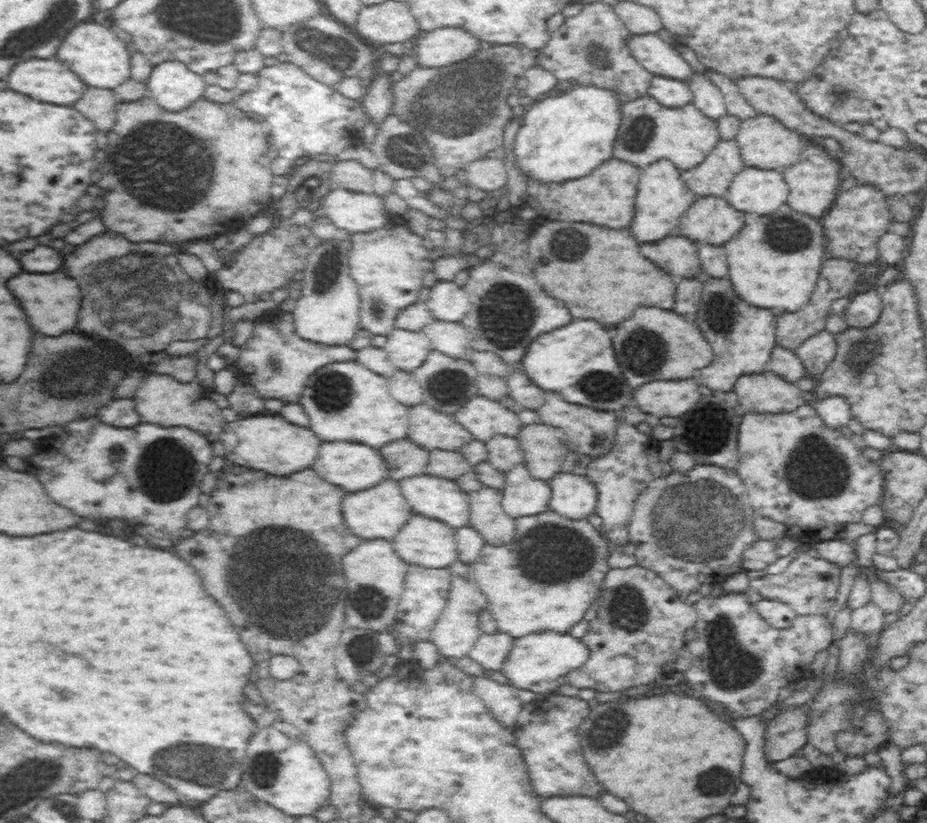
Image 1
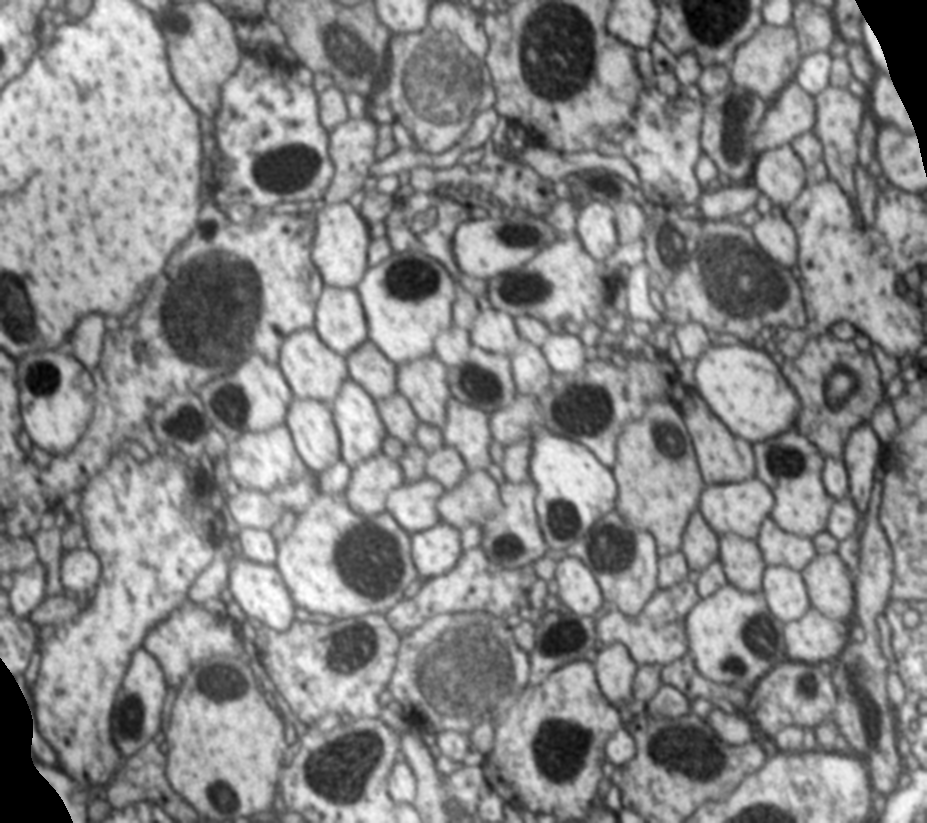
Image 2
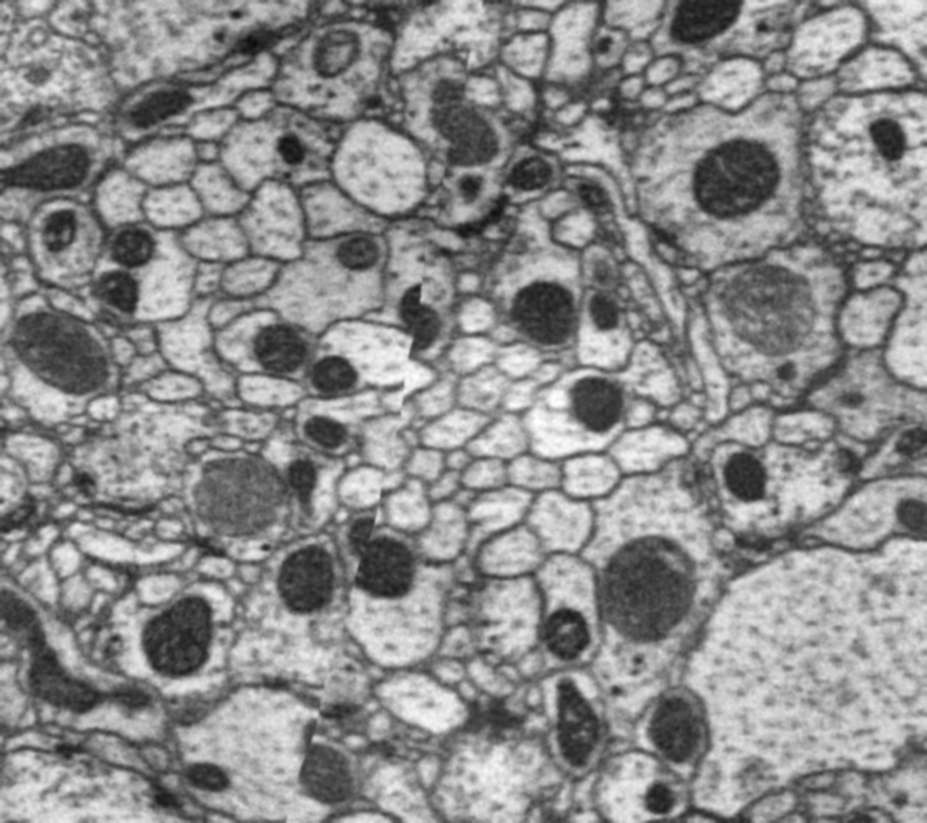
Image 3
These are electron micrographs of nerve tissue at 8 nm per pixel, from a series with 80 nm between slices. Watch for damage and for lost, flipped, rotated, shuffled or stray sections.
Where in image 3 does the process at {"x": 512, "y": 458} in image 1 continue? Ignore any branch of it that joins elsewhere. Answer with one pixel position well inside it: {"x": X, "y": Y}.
{"x": 426, "y": 465}

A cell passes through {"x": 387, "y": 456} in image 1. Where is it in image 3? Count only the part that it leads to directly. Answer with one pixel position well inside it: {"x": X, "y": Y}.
{"x": 526, "y": 472}

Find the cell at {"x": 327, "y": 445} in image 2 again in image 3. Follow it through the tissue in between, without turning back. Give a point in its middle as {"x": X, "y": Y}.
{"x": 515, "y": 553}

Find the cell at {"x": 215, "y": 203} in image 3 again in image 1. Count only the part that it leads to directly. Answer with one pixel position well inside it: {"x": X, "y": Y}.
{"x": 711, "y": 178}

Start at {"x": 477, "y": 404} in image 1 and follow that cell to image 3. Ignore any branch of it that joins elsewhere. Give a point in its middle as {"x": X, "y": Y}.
{"x": 449, "y": 432}

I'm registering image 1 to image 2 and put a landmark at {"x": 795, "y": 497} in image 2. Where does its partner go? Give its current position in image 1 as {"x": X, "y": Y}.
{"x": 673, "y": 142}

